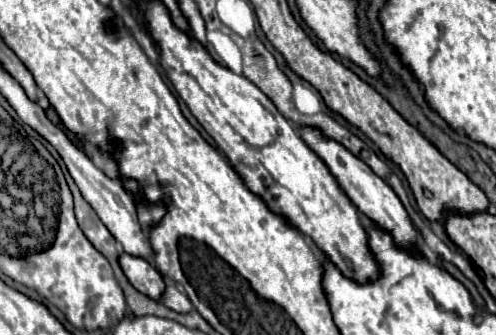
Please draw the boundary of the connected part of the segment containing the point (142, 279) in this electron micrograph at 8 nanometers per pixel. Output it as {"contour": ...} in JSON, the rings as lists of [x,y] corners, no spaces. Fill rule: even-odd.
{"contour":[[[121,253],[119,255],[119,265],[125,273],[125,277],[129,279],[129,283],[149,295],[151,299],[159,299],[163,289],[165,289],[165,283],[163,283],[163,277],[159,275],[159,271],[145,259],[141,257],[131,257],[129,253]]]}

